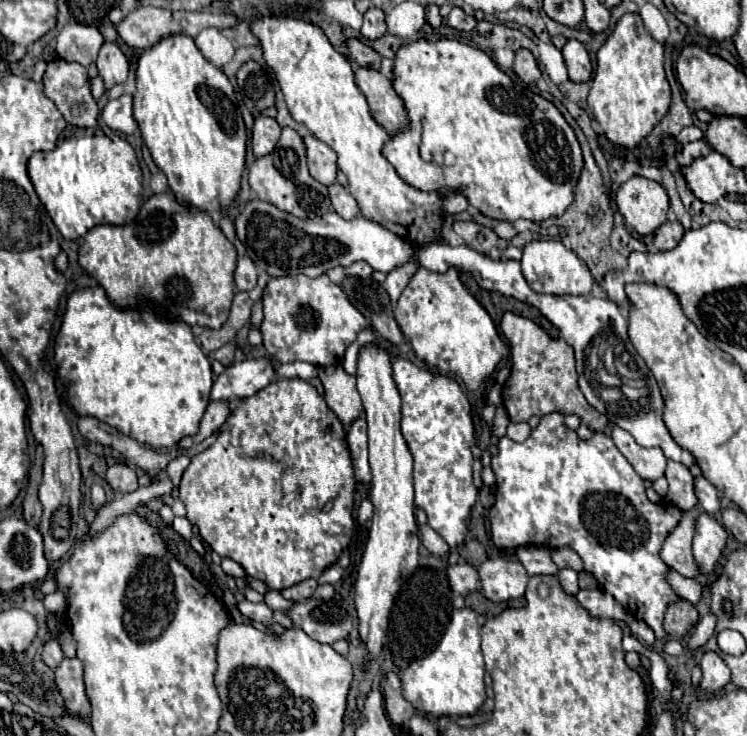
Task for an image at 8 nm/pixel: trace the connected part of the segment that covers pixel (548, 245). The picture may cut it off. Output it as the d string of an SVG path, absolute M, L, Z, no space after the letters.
M529 242L523 248L521 270L531 290L539 294L555 294L555 296L583 296L593 290L593 276L585 262L577 258L577 254L565 248L561 242Z

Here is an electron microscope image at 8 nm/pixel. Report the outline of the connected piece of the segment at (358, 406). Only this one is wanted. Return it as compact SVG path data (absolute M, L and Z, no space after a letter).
M329 366L319 370L319 380L325 388L323 398L327 406L337 414L343 424L343 430L347 432L349 426L363 416L363 404L355 388L355 378L345 374L341 366Z

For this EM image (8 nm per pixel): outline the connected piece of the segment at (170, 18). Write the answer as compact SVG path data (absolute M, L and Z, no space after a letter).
M137 8L133 12L129 12L115 28L119 38L131 46L131 48L149 48L153 46L157 40L161 40L161 36L171 36L173 32L181 32L181 34L189 34L189 36L197 36L197 32L201 32L201 28L205 26L215 26L215 28L227 28L233 26L235 18L231 14L225 12L173 12L173 10L165 10L165 8Z

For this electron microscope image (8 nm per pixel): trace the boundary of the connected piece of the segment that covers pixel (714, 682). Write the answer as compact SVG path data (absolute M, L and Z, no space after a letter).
M705 652L703 654L703 662L701 662L701 670L703 670L703 678L701 684L697 688L697 698L715 694L717 690L725 688L729 684L729 668L727 664L713 652Z

